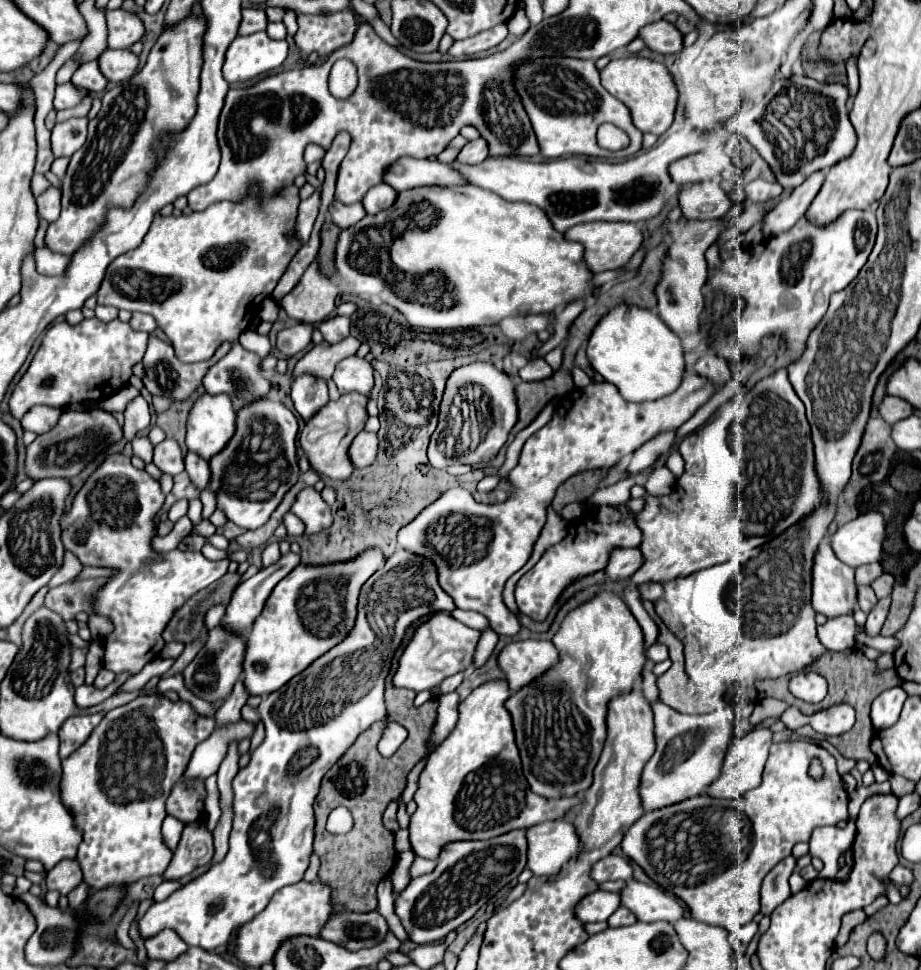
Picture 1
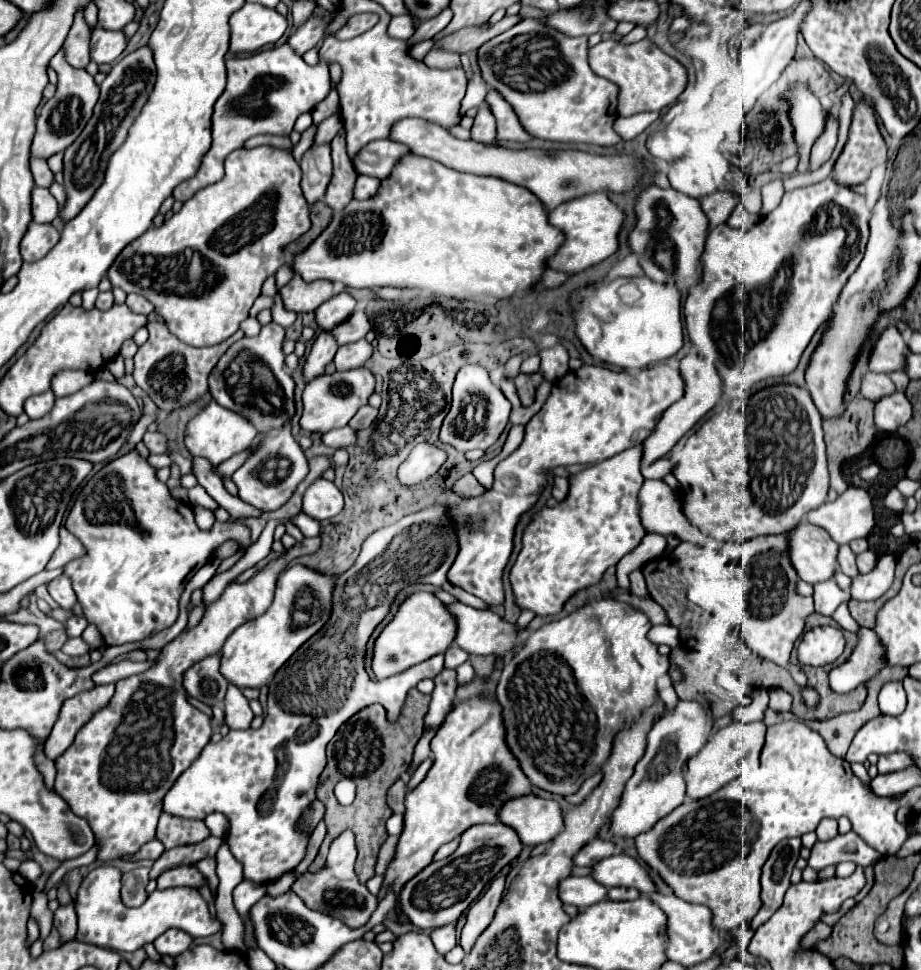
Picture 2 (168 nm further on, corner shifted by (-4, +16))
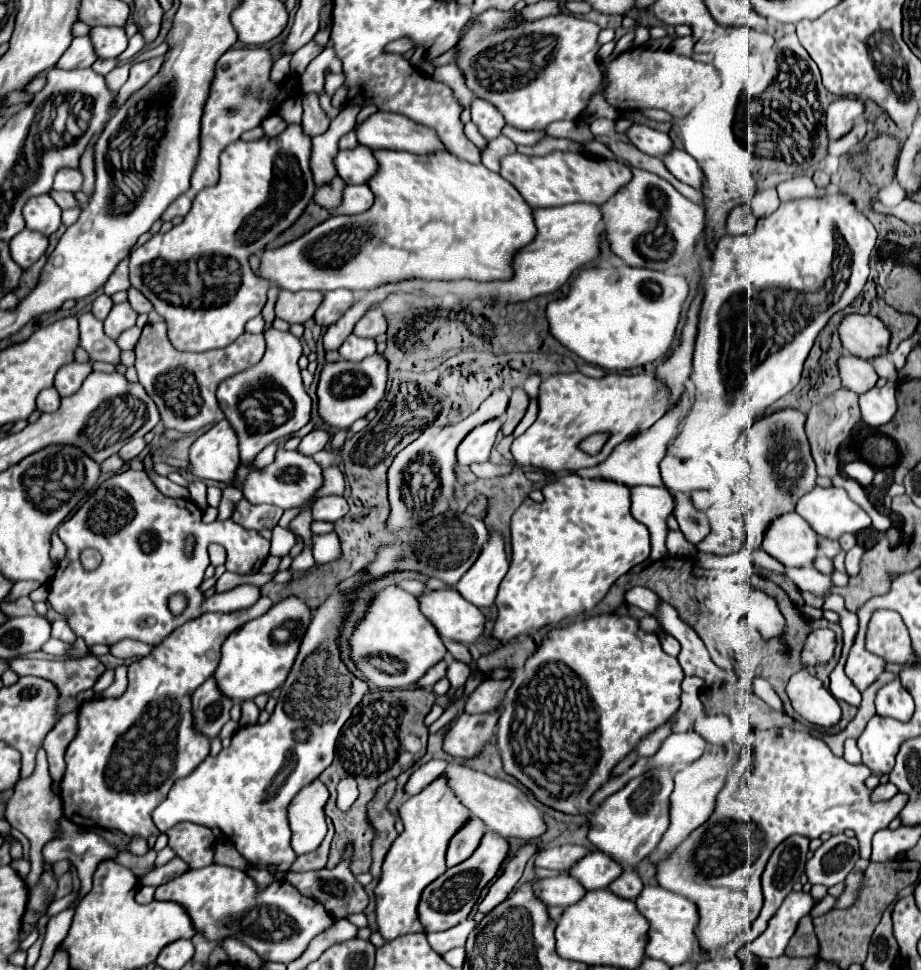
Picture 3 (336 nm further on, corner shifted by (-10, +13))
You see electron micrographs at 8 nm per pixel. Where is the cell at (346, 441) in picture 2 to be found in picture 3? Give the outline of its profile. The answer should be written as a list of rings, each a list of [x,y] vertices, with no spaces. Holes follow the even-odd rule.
[[[312,431],[302,439],[298,451],[302,451],[304,455],[314,455],[314,453],[322,451],[328,445],[328,441],[330,441],[330,433],[328,431]]]

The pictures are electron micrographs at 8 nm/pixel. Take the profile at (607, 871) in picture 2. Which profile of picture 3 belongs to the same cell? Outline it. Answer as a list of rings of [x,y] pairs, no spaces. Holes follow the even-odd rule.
[[[594,851],[584,859],[580,859],[570,869],[570,875],[574,875],[584,889],[596,891],[596,889],[606,889],[608,883],[612,883],[612,879],[618,879],[622,875],[622,867],[602,851]]]

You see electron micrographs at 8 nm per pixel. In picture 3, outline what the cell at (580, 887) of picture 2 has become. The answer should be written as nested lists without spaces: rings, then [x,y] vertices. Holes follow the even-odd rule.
[[[560,875],[554,879],[536,879],[534,893],[546,905],[570,907],[586,895],[586,889],[580,883],[576,883],[576,879],[572,879],[570,875]]]

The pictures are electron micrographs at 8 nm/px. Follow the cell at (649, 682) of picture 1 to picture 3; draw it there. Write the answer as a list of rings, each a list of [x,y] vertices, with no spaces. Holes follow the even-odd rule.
[[[674,719],[666,721],[662,727],[654,729],[648,737],[644,737],[640,743],[638,743],[638,755],[640,757],[650,757],[658,751],[658,747],[662,745],[662,741],[672,733],[672,725],[674,725]]]

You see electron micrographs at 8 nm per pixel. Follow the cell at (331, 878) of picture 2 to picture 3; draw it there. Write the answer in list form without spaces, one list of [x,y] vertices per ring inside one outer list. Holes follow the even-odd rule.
[[[348,843],[346,851],[344,851],[344,859],[340,859],[340,863],[334,869],[320,869],[320,871],[306,871],[306,873],[288,871],[288,873],[284,873],[284,879],[288,883],[292,883],[302,895],[320,901],[328,909],[328,913],[334,915],[336,919],[348,919],[354,913],[364,913],[364,909],[368,907],[368,895],[366,895],[364,887],[356,881],[356,877],[350,871],[352,855],[354,855],[352,843]]]

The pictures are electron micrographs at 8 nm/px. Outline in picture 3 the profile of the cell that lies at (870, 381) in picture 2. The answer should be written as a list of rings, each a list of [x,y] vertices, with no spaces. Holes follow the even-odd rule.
[[[846,355],[838,361],[838,367],[840,367],[842,385],[858,395],[862,395],[864,391],[870,391],[878,383],[878,373],[864,359],[858,359],[854,355]]]

